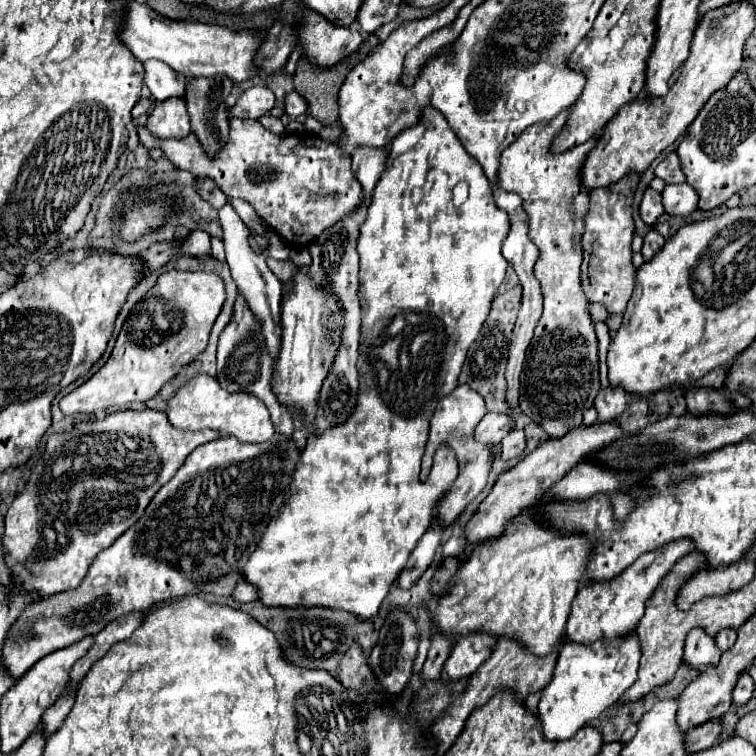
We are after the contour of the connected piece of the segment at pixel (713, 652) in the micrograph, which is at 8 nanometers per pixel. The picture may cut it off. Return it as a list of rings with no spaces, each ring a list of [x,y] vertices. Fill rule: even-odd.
[[[693,629],[685,641],[685,653],[683,663],[691,669],[701,669],[707,665],[717,665],[721,657],[719,647],[715,645],[715,639],[705,635],[701,629]]]

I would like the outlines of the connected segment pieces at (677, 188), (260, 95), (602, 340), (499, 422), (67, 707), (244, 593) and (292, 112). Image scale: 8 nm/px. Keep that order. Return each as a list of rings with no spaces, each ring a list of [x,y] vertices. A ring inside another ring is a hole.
[[[687,183],[667,185],[663,189],[663,207],[669,215],[687,217],[697,209],[697,193]]]
[[[267,87],[247,89],[237,99],[237,103],[229,109],[227,119],[233,119],[233,117],[259,119],[259,117],[263,117],[263,115],[267,115],[271,111],[273,103],[275,103],[275,95],[271,93],[271,89],[267,89]]]
[[[597,322],[594,327],[598,339],[600,383],[601,388],[606,389],[610,385],[608,380],[608,367],[606,359],[611,338],[609,335],[609,329],[605,322]]]
[[[487,413],[477,429],[475,429],[475,437],[477,441],[481,441],[483,445],[489,447],[497,447],[501,443],[501,439],[513,429],[513,417],[511,415],[499,415],[499,413]]]
[[[65,691],[65,693],[57,699],[57,703],[55,703],[51,709],[45,711],[43,723],[41,723],[45,737],[53,735],[53,733],[63,725],[65,717],[69,715],[69,711],[71,711],[71,707],[73,707],[73,701],[75,701],[75,697],[73,697],[71,693],[69,693],[69,697],[67,697],[67,691]]]
[[[239,581],[231,593],[231,597],[239,603],[249,603],[249,601],[255,601],[257,599],[257,589],[245,581]]]
[[[291,91],[285,95],[285,113],[287,117],[293,117],[293,119],[299,115],[307,115],[307,103],[297,91]]]

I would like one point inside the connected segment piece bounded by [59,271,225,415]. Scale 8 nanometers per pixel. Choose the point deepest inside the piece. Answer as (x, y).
(170, 326)

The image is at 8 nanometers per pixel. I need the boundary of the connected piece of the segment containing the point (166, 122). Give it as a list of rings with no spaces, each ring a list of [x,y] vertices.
[[[169,97],[157,103],[147,119],[147,127],[153,135],[161,139],[181,139],[191,133],[189,129],[189,115],[183,97]]]

